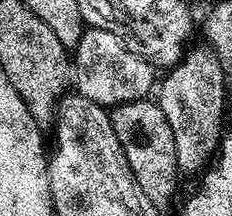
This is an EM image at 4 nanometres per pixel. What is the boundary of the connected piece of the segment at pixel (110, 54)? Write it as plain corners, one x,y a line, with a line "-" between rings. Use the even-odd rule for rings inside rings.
92,26
84,29
73,51
73,86
78,94
97,105
110,108
147,98
156,89
157,70
137,52
133,52
113,32

